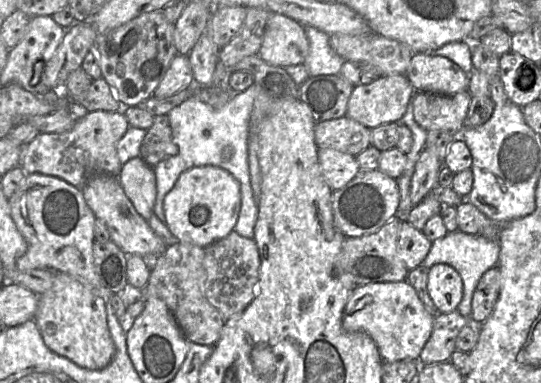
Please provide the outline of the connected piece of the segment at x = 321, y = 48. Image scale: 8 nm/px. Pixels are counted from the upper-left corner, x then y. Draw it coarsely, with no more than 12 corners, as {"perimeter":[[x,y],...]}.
{"perimeter":[[304,26],[309,76],[338,74],[345,60],[330,35]]}

